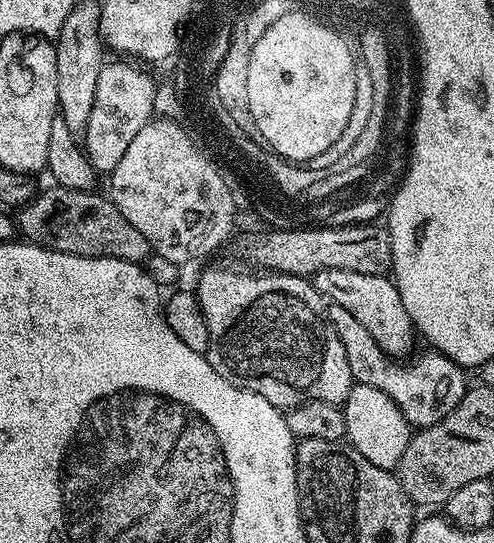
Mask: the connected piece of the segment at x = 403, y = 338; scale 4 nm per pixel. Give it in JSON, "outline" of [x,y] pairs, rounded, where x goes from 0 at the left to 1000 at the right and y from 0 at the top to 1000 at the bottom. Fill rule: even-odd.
{"outline":[[[662,495],[644,499],[630,519],[650,545],[666,558],[694,562],[743,613],[775,643],[775,650],[798,663],[812,665],[836,639],[840,604],[824,569],[816,562],[816,547],[808,547],[808,532],[785,505],[745,506],[743,503],[711,503],[702,495]]]}

